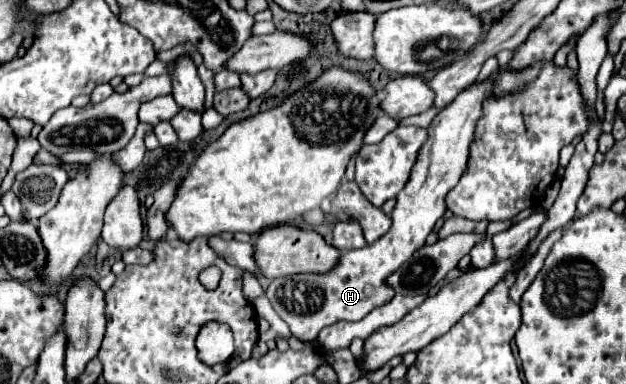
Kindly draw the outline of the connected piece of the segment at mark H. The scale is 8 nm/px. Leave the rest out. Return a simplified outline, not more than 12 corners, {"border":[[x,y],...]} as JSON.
{"border":[[496,69],[434,117],[392,227],[266,295],[296,339],[388,303],[466,169]]}

